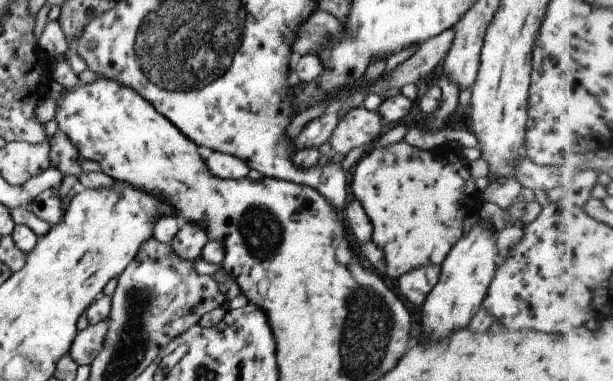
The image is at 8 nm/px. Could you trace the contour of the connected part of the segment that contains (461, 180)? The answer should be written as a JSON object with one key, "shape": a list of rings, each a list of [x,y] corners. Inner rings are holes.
{"shape":[[[404,140],[387,147],[375,145],[356,162],[351,177],[351,193],[361,203],[373,227],[372,242],[385,253],[385,275],[398,279],[418,267],[441,264],[463,235],[463,221],[483,200],[478,196],[475,179],[469,172],[469,161],[449,143],[431,150],[410,145]]]}

